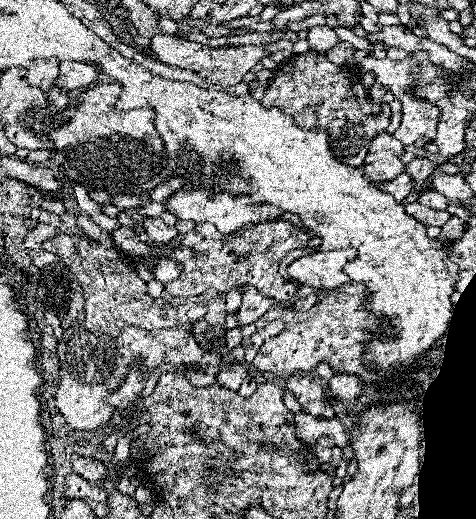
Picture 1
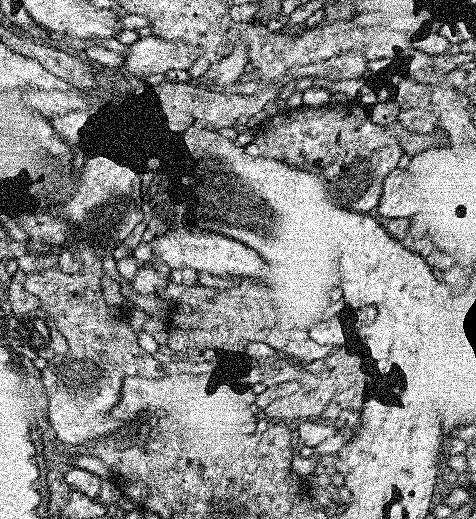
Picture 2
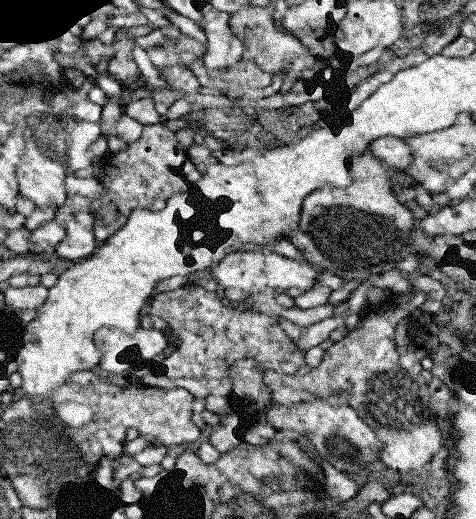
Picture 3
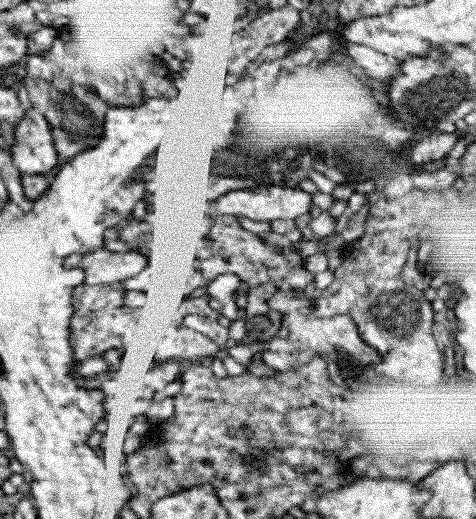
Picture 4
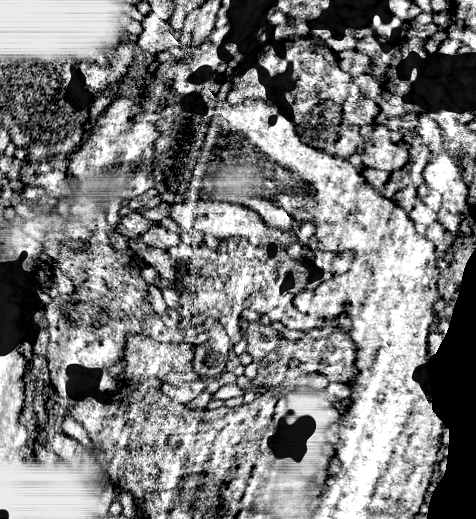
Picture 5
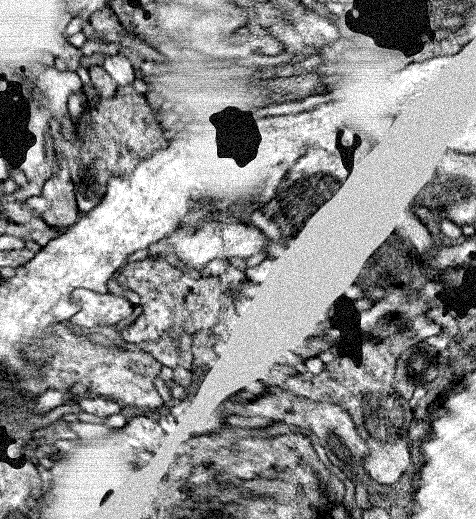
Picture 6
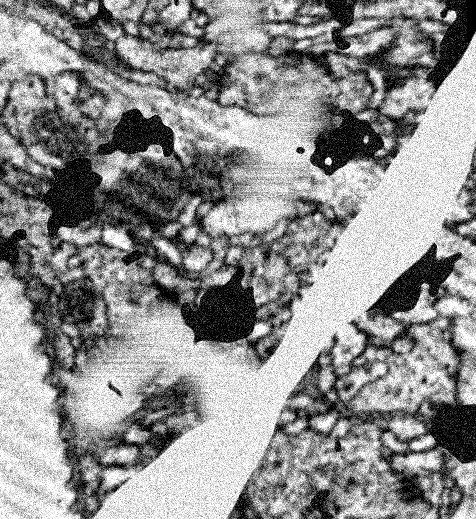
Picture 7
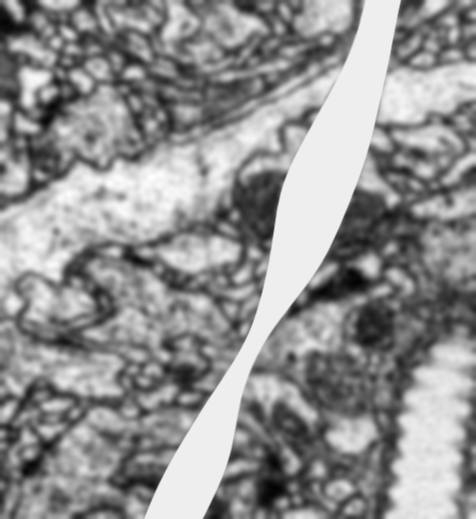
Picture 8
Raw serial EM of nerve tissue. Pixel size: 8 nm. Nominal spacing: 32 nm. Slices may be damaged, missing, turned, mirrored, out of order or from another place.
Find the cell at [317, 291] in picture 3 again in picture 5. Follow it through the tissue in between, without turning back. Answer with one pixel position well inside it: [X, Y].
[158, 237]

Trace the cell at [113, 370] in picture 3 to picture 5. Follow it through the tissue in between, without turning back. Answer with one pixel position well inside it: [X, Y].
[330, 300]

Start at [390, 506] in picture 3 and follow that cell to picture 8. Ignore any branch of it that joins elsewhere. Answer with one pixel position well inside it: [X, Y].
[341, 490]

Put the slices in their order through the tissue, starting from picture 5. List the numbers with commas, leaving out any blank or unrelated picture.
5, 2, 4, 7, 1, 6, 8, 3

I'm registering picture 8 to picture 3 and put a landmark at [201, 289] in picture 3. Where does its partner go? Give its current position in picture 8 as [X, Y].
[147, 267]

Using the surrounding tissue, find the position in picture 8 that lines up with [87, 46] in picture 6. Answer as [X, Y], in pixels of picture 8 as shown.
[65, 47]

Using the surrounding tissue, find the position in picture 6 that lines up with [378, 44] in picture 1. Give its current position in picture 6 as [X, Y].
[65, 55]

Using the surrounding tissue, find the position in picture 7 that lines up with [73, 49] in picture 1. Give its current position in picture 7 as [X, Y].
[52, 65]

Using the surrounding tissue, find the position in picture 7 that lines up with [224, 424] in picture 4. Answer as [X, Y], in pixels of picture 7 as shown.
[332, 484]

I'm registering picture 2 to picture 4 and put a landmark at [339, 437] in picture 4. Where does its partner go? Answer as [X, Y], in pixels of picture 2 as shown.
[165, 491]

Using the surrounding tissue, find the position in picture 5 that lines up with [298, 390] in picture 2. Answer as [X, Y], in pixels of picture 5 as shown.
[282, 359]

